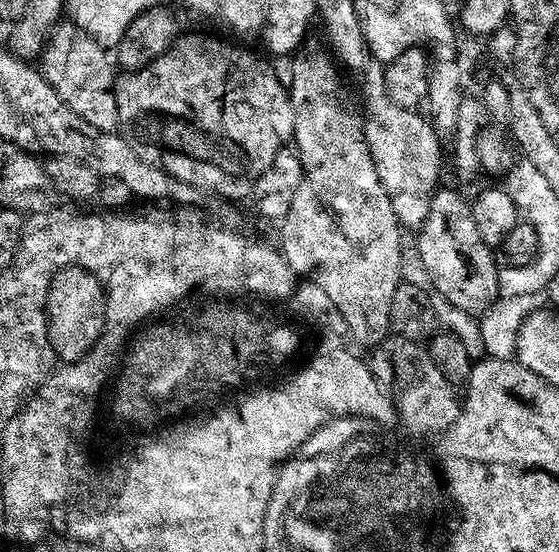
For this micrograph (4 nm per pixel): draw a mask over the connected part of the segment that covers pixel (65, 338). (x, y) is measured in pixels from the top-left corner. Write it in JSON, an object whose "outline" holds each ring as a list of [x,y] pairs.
{"outline":[[[70,264],[60,268],[52,278],[46,295],[46,343],[49,348],[71,366],[77,365],[94,348],[98,337],[106,330],[106,292],[92,273]]]}

